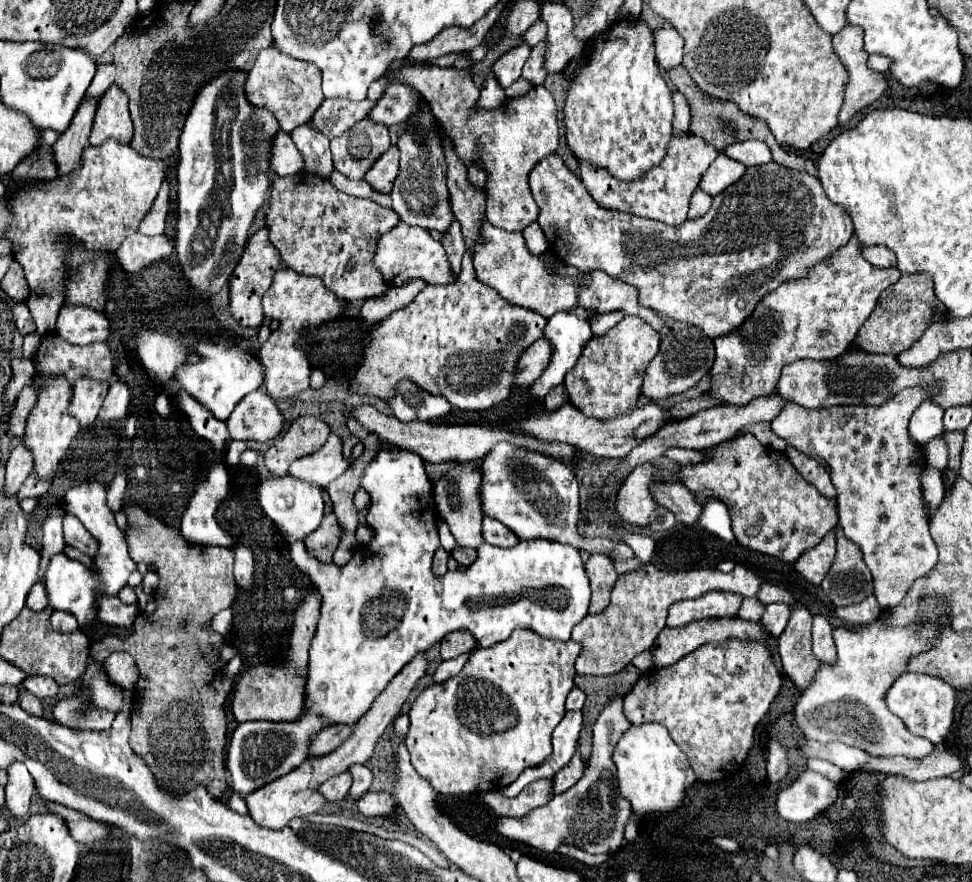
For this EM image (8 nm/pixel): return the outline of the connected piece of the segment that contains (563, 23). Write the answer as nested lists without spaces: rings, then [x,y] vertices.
[[[545,2],[541,6],[541,20],[549,24],[547,48],[545,48],[545,70],[547,74],[561,74],[573,56],[581,54],[585,44],[573,34],[573,14],[565,4]]]

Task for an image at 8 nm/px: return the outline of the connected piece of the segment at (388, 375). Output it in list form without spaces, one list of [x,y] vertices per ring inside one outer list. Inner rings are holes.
[[[465,252],[463,270],[453,284],[427,286],[409,306],[389,314],[371,330],[363,346],[363,358],[349,380],[349,390],[359,396],[391,400],[395,396],[395,386],[401,380],[411,380],[429,394],[445,396],[459,410],[487,410],[509,396],[511,380],[515,378],[515,360],[523,348],[541,338],[545,322],[541,314],[509,304],[497,290],[479,282],[473,270],[473,258]]]

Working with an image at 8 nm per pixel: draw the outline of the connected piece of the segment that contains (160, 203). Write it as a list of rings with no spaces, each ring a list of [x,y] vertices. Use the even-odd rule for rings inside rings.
[[[167,184],[161,188],[151,212],[145,216],[139,232],[141,234],[147,234],[147,236],[157,236],[157,234],[163,234],[163,228],[165,228],[165,218],[167,218],[167,212],[169,212],[169,188]]]

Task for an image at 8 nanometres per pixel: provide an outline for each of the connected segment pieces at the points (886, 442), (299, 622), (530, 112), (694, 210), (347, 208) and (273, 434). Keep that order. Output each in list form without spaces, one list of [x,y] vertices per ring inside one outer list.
[[[917,386],[901,390],[881,406],[839,406],[811,412],[799,404],[791,404],[791,408],[783,408],[783,412],[771,422],[771,430],[777,436],[785,438],[789,446],[799,448],[803,454],[823,464],[829,472],[837,490],[839,526],[845,536],[861,548],[863,560],[873,574],[873,594],[881,608],[893,608],[899,604],[907,594],[907,588],[911,588],[917,578],[925,576],[937,564],[937,546],[929,534],[929,522],[923,516],[921,504],[919,472],[923,470],[925,460],[919,446],[907,436],[907,420],[911,418],[913,408],[927,398],[931,398],[931,388]]]
[[[309,594],[295,612],[295,626],[291,636],[289,660],[283,666],[255,666],[247,670],[237,686],[233,696],[233,714],[237,722],[247,720],[269,720],[269,722],[291,722],[299,720],[303,712],[303,686],[307,678],[307,652],[315,632],[315,624],[319,620],[319,594]]]
[[[409,64],[389,72],[395,74],[393,82],[413,84],[413,88],[431,104],[431,110],[441,130],[447,132],[457,158],[463,164],[477,162],[487,172],[487,222],[509,232],[523,232],[529,224],[537,222],[539,208],[533,200],[527,178],[535,164],[545,156],[555,154],[559,146],[557,108],[549,90],[533,86],[519,98],[505,98],[505,102],[493,110],[479,110],[479,88],[473,84],[471,74],[459,74],[457,68],[423,68]]]
[[[697,188],[697,190],[693,192],[693,196],[691,196],[691,206],[689,206],[689,214],[687,214],[687,218],[693,220],[693,218],[703,216],[703,214],[711,208],[711,202],[713,202],[713,198],[707,196],[703,190]]]
[[[297,172],[287,178],[273,178],[265,210],[265,226],[271,244],[279,250],[287,268],[299,274],[317,276],[325,288],[343,300],[367,300],[387,290],[375,272],[371,256],[377,238],[399,222],[399,216],[369,198],[355,198],[339,192],[329,180],[311,172]]]
[[[263,390],[247,394],[227,418],[227,428],[233,440],[269,442],[281,434],[283,426],[283,414],[277,410],[273,398]]]

